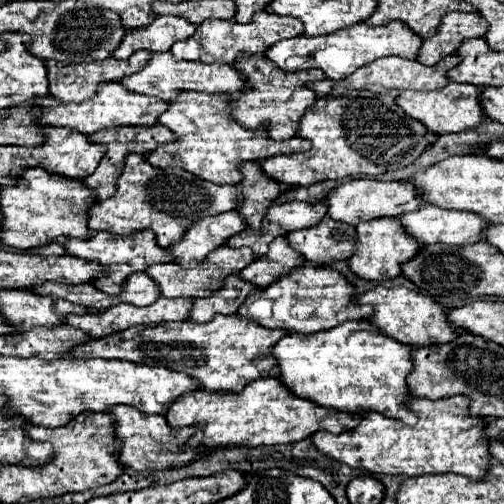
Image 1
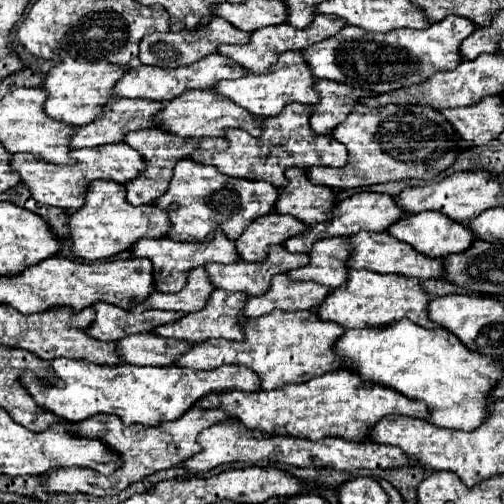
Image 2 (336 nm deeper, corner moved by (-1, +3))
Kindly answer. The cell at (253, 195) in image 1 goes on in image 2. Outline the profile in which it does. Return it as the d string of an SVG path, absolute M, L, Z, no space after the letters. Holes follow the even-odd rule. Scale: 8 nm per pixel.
M288 168L286 176L288 186L282 188L274 212L290 214L306 226L312 226L314 222L326 222L336 206L334 192L326 186L312 184L306 178L306 172L300 168Z

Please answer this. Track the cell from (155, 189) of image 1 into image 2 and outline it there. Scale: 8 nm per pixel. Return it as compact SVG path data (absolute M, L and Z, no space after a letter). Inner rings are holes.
M180 160L174 168L174 178L164 196L154 204L168 210L172 228L168 238L180 242L204 242L214 238L216 230L222 230L230 240L238 240L242 230L254 222L254 218L272 212L280 190L266 182L250 182L242 178L230 178L220 174L214 166L204 166L194 160Z

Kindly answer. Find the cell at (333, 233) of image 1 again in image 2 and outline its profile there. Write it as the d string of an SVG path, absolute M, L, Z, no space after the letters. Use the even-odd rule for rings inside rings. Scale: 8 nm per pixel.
M358 232L350 238L354 250L350 260L346 262L348 268L366 268L380 274L400 274L400 276L412 276L420 280L436 280L444 276L444 258L426 258L424 254L418 254L412 246L406 242L398 242L386 232Z

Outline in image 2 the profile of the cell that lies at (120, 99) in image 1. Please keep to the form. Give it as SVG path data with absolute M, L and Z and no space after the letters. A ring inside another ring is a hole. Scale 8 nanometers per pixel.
M188 90L186 94L174 98L172 102L166 102L164 110L156 114L156 122L166 132L172 132L176 136L190 136L190 138L224 138L224 132L228 128L242 128L250 134L262 136L262 124L260 118L254 118L248 110L242 110L242 106L230 102L228 98L222 98L222 94L214 94L214 90Z

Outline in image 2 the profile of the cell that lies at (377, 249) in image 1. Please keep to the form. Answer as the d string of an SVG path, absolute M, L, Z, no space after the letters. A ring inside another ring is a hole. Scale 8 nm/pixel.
M420 212L420 214L410 214L408 218L400 218L396 224L392 224L388 228L388 234L414 246L414 250L418 250L420 254L430 256L430 258L444 258L448 254L468 250L472 246L472 242L476 240L474 234L470 234L470 228L466 224L454 222L438 212Z

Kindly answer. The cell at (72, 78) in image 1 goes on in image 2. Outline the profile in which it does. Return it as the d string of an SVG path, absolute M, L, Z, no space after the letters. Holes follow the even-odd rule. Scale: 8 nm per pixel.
M210 54L208 58L202 58L190 66L182 66L182 68L158 68L158 66L138 66L138 68L130 68L116 84L114 92L120 98L146 98L146 100L160 100L160 102L168 102L170 98L176 98L178 94L186 92L186 90L208 90L212 86L216 86L220 80L234 80L234 78L242 78L246 74L246 68L238 66L236 62L230 62L230 58L222 56L222 54Z

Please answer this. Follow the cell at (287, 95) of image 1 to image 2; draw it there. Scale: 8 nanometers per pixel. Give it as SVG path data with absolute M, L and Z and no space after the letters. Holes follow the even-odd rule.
M316 80L316 92L320 94L320 102L314 106L314 114L310 118L310 126L316 134L330 134L346 120L352 106L358 104L360 98L368 96L348 84L332 80Z

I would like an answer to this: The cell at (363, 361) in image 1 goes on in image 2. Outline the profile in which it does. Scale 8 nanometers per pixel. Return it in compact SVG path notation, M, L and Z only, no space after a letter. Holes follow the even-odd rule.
M408 320L382 328L346 330L334 350L354 362L352 370L358 372L362 380L380 382L408 398L424 400L430 408L428 422L440 428L466 432L478 428L486 420L488 406L492 404L490 390L498 384L498 378L502 378L500 358L474 354L474 350L466 350L448 330L426 330Z

